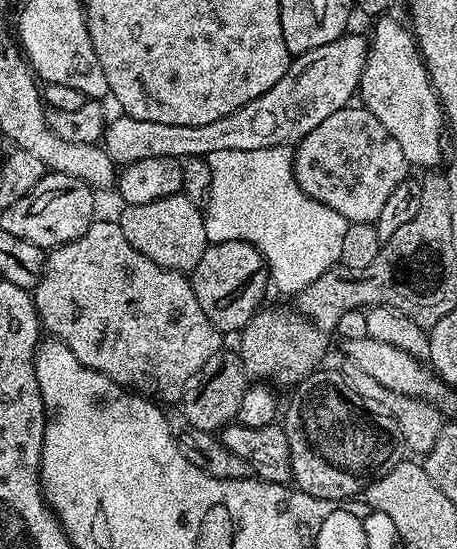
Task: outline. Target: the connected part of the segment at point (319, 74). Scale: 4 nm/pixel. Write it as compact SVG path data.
M340 36L335 42L327 42L327 46L315 46L315 50L292 57L287 74L283 74L267 94L219 118L219 122L207 122L207 126L167 126L167 122L143 122L122 115L106 125L104 150L114 165L124 166L143 158L207 158L215 150L263 150L296 145L326 118L331 118L335 110L350 107L352 100L349 99L358 95L368 57L366 37Z

